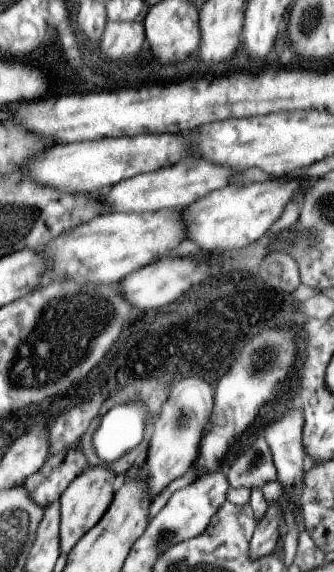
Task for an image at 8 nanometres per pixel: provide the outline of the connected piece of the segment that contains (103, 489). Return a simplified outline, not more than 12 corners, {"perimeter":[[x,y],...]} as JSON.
{"perimeter":[[108,467],[86,468],[59,497],[66,555],[113,498]]}

